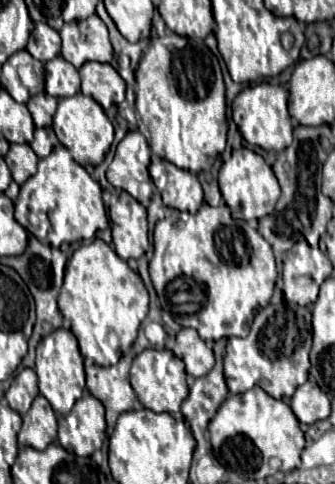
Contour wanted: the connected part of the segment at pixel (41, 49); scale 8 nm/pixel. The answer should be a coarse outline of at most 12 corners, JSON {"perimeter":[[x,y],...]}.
{"perimeter":[[35,23],[27,51],[41,63],[61,53],[59,33]]}

